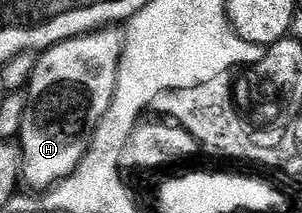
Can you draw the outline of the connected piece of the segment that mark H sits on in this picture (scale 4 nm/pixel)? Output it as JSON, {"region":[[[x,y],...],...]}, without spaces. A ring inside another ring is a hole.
{"region":[[[95,30],[85,36],[76,36],[72,40],[66,40],[62,44],[55,44],[52,48],[47,48],[38,56],[38,64],[34,67],[34,77],[30,79],[28,85],[28,99],[26,101],[26,109],[24,110],[24,122],[20,133],[20,151],[22,154],[22,175],[21,179],[26,180],[34,188],[42,188],[41,190],[50,190],[59,182],[66,179],[71,172],[78,169],[78,163],[86,157],[86,152],[90,148],[91,142],[94,141],[94,131],[98,129],[98,124],[104,118],[104,114],[108,114],[108,106],[112,106],[112,98],[116,90],[116,78],[118,77],[118,63],[122,57],[122,46],[124,36],[118,30]]]}

